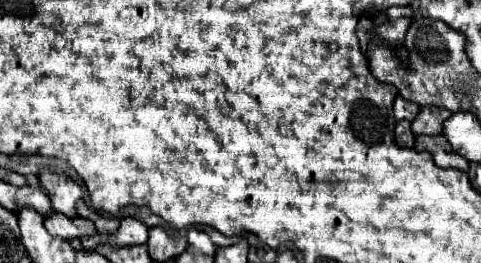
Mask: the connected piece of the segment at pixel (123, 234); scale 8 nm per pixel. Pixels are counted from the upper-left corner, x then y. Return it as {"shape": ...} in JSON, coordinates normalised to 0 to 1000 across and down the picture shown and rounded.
{"shape":[[[254,829],[249,867],[237,890],[208,890],[208,920],[233,935],[304,928],[304,913],[308,913],[308,867],[283,829]]]}

